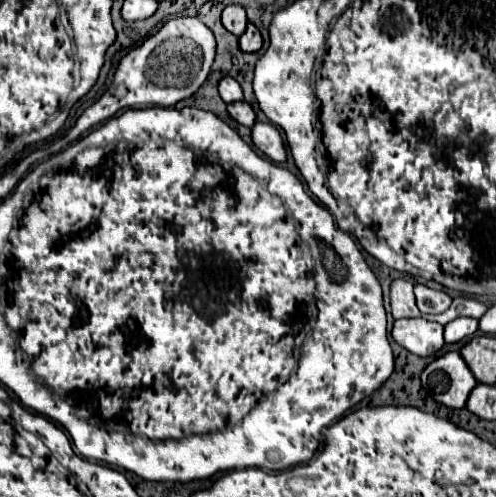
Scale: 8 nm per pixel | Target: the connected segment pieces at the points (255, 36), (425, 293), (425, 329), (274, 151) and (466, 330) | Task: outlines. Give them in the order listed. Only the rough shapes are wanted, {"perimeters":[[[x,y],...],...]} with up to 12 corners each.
{"perimeters":[[[249,23],[239,37],[241,51],[259,51],[263,45],[259,29]],[[415,285],[421,313],[443,313],[451,305],[445,291]],[[397,319],[393,339],[429,357],[443,347],[443,325]],[[255,123],[253,145],[271,161],[285,161],[285,145],[275,125]],[[457,317],[445,325],[447,343],[477,331],[477,319]]]}

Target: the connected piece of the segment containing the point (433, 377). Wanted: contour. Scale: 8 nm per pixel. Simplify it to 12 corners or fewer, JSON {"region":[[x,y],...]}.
{"region":[[457,351],[421,371],[423,389],[453,409],[477,379]]}

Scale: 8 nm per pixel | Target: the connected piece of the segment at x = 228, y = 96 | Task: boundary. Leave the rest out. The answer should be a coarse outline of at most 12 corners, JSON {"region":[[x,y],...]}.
{"region":[[231,75],[219,81],[225,103],[243,99],[239,83]]}

